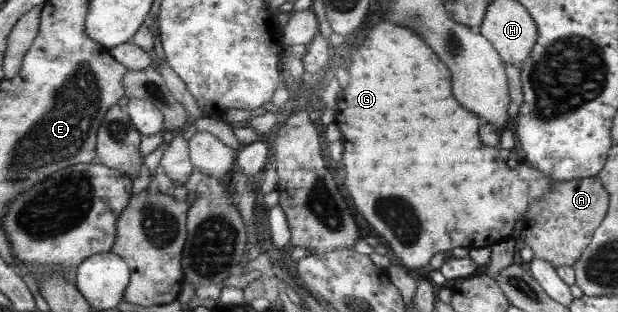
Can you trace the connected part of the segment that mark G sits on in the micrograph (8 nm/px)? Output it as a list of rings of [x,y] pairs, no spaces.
[[[378,23],[376,27],[372,27],[368,31],[362,47],[356,49],[356,55],[352,57],[352,67],[348,69],[348,73],[350,73],[350,81],[338,99],[336,119],[350,125],[352,129],[358,129],[358,133],[350,141],[344,141],[344,159],[342,159],[344,171],[346,171],[344,185],[348,187],[348,193],[354,199],[352,207],[354,205],[358,207],[358,211],[368,221],[368,225],[372,225],[372,229],[378,235],[382,235],[382,239],[388,241],[394,255],[402,261],[402,266],[416,277],[429,269],[430,259],[436,251],[449,254],[450,249],[454,249],[454,247],[468,247],[468,249],[491,247],[495,243],[510,238],[516,226],[524,225],[524,216],[526,216],[532,200],[544,196],[550,190],[550,186],[556,184],[554,179],[544,177],[536,167],[532,167],[525,161],[521,161],[515,169],[508,167],[506,161],[500,156],[499,147],[482,145],[482,141],[478,137],[480,117],[476,117],[472,111],[468,115],[468,109],[464,109],[460,103],[456,103],[456,99],[452,97],[452,91],[450,91],[448,67],[430,51],[428,45],[424,45],[424,41],[420,41],[420,37],[416,37],[408,29],[402,29],[392,23]]]

